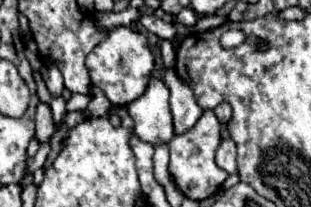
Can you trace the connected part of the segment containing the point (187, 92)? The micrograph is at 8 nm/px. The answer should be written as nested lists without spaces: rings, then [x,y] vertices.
[[[174,70],[164,72],[164,82],[170,90],[170,108],[172,108],[172,116],[174,116],[174,132],[184,134],[202,116],[202,108],[198,106],[190,86],[186,82],[182,82]]]

